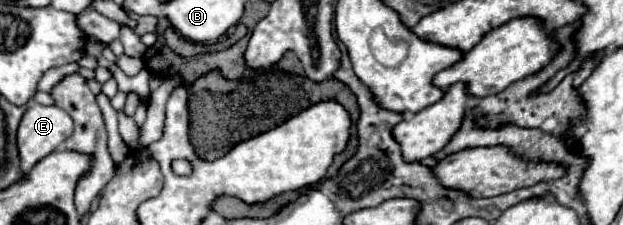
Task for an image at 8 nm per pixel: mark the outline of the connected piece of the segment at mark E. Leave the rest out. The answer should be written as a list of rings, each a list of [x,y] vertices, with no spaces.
[[[28,104],[18,128],[18,150],[22,170],[30,172],[44,156],[54,152],[74,130],[74,120],[56,105]]]

